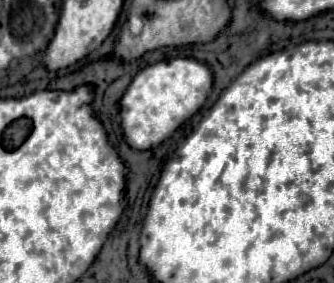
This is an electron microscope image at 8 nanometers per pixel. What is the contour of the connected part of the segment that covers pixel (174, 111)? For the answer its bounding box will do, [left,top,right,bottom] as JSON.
[120,57,212,151]

